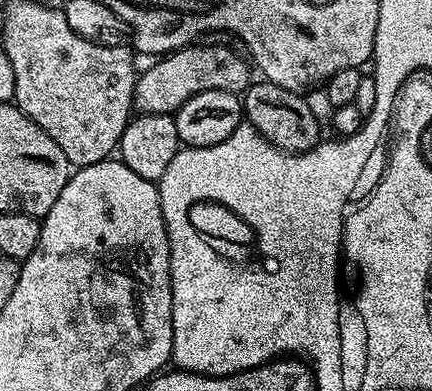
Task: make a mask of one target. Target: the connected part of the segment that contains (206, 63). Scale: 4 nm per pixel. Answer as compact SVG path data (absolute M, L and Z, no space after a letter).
M193 43L185 45L183 49L177 49L171 55L161 56L148 70L141 72L136 78L136 89L132 93L132 103L137 114L145 113L165 113L167 115L175 114L194 95L202 91L226 91L242 95L248 90L249 85L253 84L254 74L253 66L249 58L243 52L235 53L228 45L200 45L204 43Z

